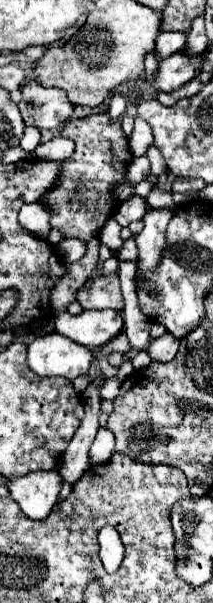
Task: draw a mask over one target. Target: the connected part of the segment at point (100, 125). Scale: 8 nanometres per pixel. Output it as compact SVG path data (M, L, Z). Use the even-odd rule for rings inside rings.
M109 113L91 115L85 119L73 119L65 123L61 135L75 141L75 155L61 163L59 187L47 193L43 201L45 207L51 211L51 225L65 231L67 237L75 237L87 243L87 253L77 261L71 263L69 273L57 283L51 291L51 307L55 313L67 309L71 301L75 301L77 289L91 277L97 267L99 259L99 231L105 221L113 215L115 199L113 199L113 183L117 185L125 173L125 167L131 163L131 153L127 147L127 137L121 131L121 121L111 123Z

